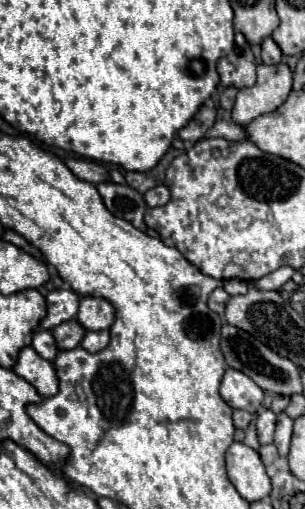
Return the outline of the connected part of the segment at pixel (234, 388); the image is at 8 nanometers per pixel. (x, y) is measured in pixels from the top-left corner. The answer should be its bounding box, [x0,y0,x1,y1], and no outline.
[220,368,264,414]

